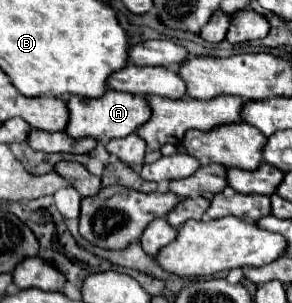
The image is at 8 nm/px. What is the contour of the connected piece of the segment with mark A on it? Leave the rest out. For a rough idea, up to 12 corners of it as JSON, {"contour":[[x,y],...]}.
{"contour":[[144,95],[70,97],[74,139],[126,137],[152,115]]}

